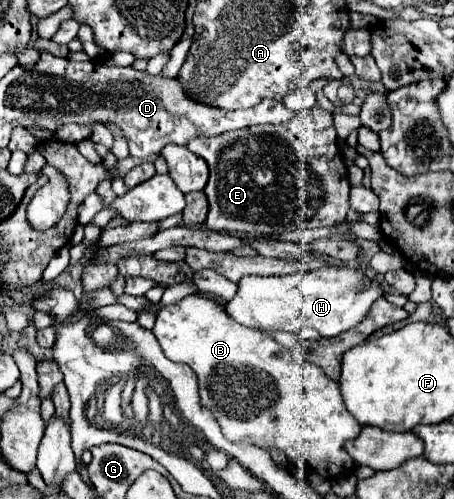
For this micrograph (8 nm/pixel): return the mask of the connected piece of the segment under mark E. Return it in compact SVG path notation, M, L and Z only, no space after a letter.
M314 106L294 116L288 124L280 126L252 126L242 130L230 130L218 136L196 136L186 144L194 154L202 156L210 168L210 180L204 188L210 212L206 226L210 230L250 236L270 236L290 230L306 230L332 226L346 220L348 204L348 166L344 154L340 154L336 142L336 130L332 126L332 114Z

